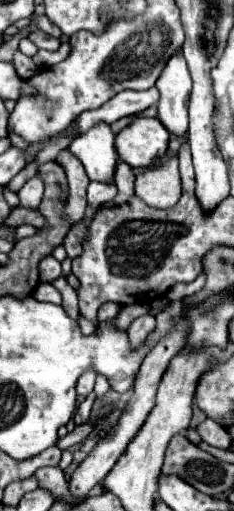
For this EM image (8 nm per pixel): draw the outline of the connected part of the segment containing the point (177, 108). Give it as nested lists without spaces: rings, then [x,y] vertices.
[[[174,56],[166,70],[162,72],[162,78],[156,82],[160,90],[158,100],[158,120],[166,126],[170,134],[186,136],[188,132],[188,96],[190,96],[190,72],[186,70],[184,56]]]

